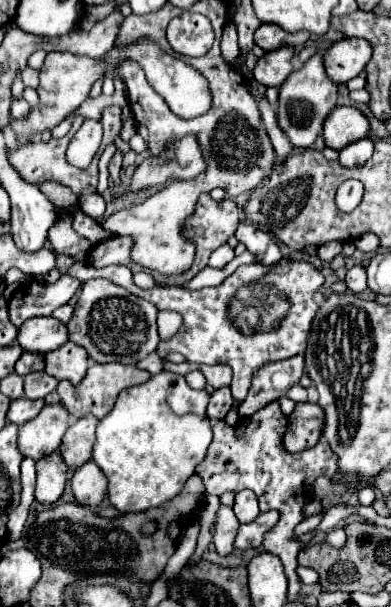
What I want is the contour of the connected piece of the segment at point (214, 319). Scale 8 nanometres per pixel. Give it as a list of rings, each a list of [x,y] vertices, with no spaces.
[[[81,261],[69,269],[69,275],[73,275],[79,281],[87,281],[93,277],[107,277],[115,285],[121,285],[127,291],[131,291],[133,295],[153,301],[157,305],[157,309],[179,311],[183,315],[181,329],[173,335],[173,339],[159,343],[157,353],[161,357],[165,357],[169,351],[177,351],[187,361],[197,359],[197,363],[205,363],[205,365],[229,365],[233,371],[230,388],[235,401],[245,399],[245,395],[249,391],[249,381],[251,381],[253,373],[259,369],[259,365],[265,365],[269,361],[287,359],[291,355],[299,355],[305,351],[305,341],[309,337],[309,325],[313,321],[313,313],[317,313],[317,309],[319,309],[319,289],[324,283],[321,271],[315,269],[311,263],[281,261],[281,265],[277,265],[277,269],[271,269],[267,275],[263,275],[259,279],[259,283],[275,287],[279,293],[285,295],[285,299],[291,303],[291,307],[273,331],[253,331],[251,335],[245,335],[243,331],[239,331],[233,325],[233,321],[229,317],[229,305],[231,305],[231,299],[235,297],[237,289],[249,285],[249,265],[241,265],[221,285],[203,287],[199,291],[191,291],[191,289],[183,289],[183,287],[161,287],[161,289],[147,289],[145,291],[133,283],[133,273],[129,271],[129,267],[117,267],[117,265],[97,269],[97,267]]]

